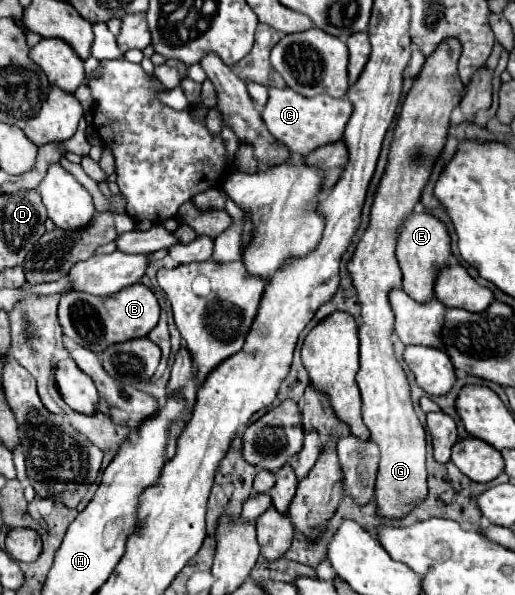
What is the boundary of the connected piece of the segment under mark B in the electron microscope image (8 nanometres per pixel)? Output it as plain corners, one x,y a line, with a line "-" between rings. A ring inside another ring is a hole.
135,283
111,297
97,297
97,295
73,291
73,293
61,295
61,301
59,301
59,325
63,333
75,343
95,353
101,353
105,347
113,343
147,335
157,325
157,321
159,321
157,297
143,283
-
91,311
95,313
95,319
99,321
91,321

